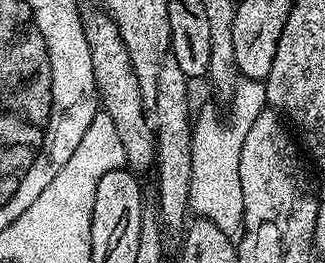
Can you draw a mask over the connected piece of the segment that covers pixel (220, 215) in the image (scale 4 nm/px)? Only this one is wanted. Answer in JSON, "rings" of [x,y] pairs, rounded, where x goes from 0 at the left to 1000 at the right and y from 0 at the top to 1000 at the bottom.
{"rings":[[[732,304],[698,399],[705,464],[695,475],[655,414],[625,418],[609,445],[603,433],[588,544],[582,791],[615,837],[662,848],[674,878],[729,894],[754,852],[748,696],[735,696],[735,589],[748,589],[748,529],[760,529],[772,468],[818,411],[812,308]]]}

